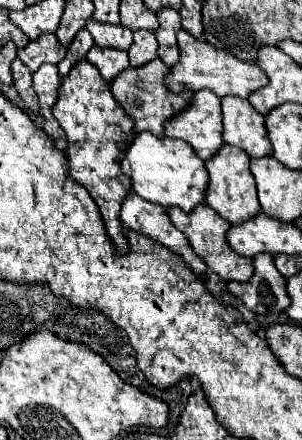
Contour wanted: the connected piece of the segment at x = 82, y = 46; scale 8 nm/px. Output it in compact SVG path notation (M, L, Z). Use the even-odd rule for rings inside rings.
M81 29L81 31L75 35L73 43L69 45L69 49L67 49L67 57L57 65L59 75L61 75L61 77L65 77L77 61L85 59L87 51L89 51L93 45L95 45L95 43L93 43L93 39L91 39L91 33L89 33L87 29Z

